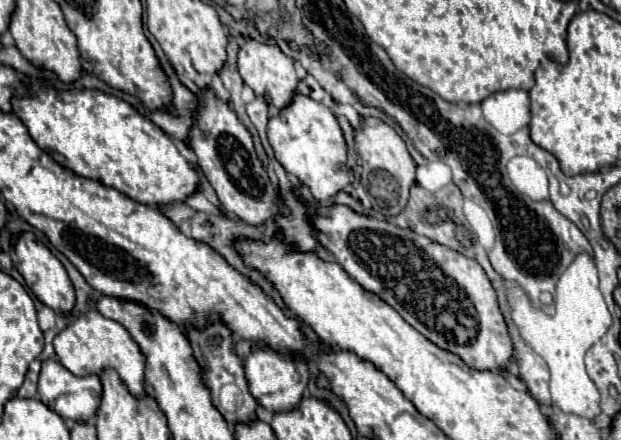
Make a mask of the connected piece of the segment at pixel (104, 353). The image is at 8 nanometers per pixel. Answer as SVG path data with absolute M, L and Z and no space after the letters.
M91 309L85 317L79 317L73 325L69 325L63 333L59 333L53 341L59 363L69 369L77 377L85 375L101 375L105 369L113 369L119 373L121 383L127 387L131 395L137 399L149 397L145 387L145 355L139 345L131 339L129 331L121 327L113 319L105 319L99 311Z

